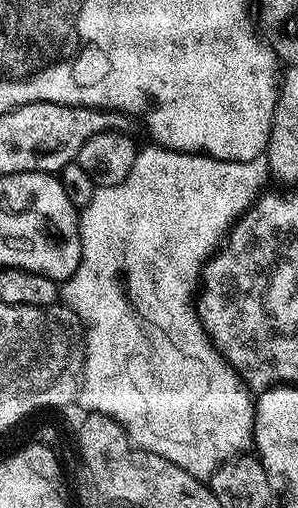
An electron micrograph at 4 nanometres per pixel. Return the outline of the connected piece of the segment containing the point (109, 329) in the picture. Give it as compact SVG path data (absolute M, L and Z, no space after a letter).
M152 147L153 149L142 148L135 159L135 167L131 167L131 171L127 171L127 179L123 179L123 183L115 183L111 187L97 187L94 188L93 198L91 203L83 210L80 210L79 220L81 223L81 265L75 271L75 275L71 275L60 286L59 297L63 302L65 308L77 314L78 319L82 325L85 326L85 374L81 377L81 387L79 390L79 405L82 405L82 410L91 413L102 413L110 417L112 421L118 421L125 433L129 436L130 442L136 448L146 449L155 455L159 455L163 459L167 459L171 463L175 463L175 467L183 467L183 471L187 471L187 475L195 475L202 479L212 478L213 473L216 472L221 465L226 465L228 461L234 461L235 458L248 454L254 448L253 444L253 419L255 416L255 405L250 399L250 390L247 388L244 381L237 376L237 372L231 366L225 363L225 358L218 353L217 348L214 347L213 342L210 341L209 336L205 334L205 329L201 326L201 321L197 318L197 310L192 299L195 295L195 286L199 281L199 274L201 266L209 259L210 255L220 246L223 238L228 234L232 224L257 200L259 194L266 188L265 180L270 180L271 174L269 172L269 162L265 159L258 159L256 161L220 161L214 157L207 157L203 153L180 153L174 149L163 149L160 147Z

